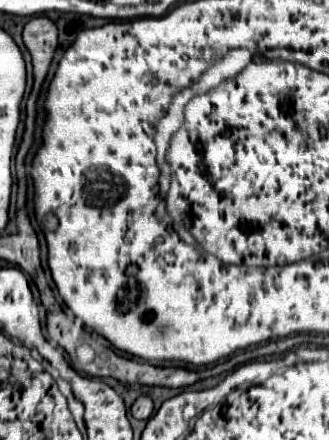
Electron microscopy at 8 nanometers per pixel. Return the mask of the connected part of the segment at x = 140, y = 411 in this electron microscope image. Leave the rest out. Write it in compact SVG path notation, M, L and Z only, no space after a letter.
M139 396L131 406L131 416L137 420L149 418L153 412L153 400L149 396Z

